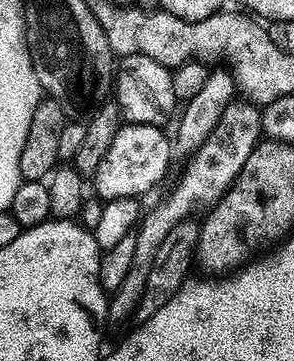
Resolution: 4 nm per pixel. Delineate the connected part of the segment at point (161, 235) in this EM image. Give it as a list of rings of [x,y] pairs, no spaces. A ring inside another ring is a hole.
[[[234,99],[222,111],[222,119],[210,131],[210,135],[196,149],[192,150],[176,186],[153,207],[145,212],[138,222],[135,230],[136,242],[134,243],[134,263],[130,263],[130,271],[126,271],[126,279],[122,279],[122,287],[118,287],[112,294],[108,303],[108,315],[113,322],[127,322],[139,303],[143,288],[146,287],[146,277],[150,272],[151,264],[162,246],[166,235],[178,227],[179,224],[187,222],[196,204],[201,201],[205,207],[216,206],[222,199],[225,191],[232,186],[234,179],[238,179],[238,171],[250,159],[250,151],[262,139],[261,110],[253,102],[247,99]]]

